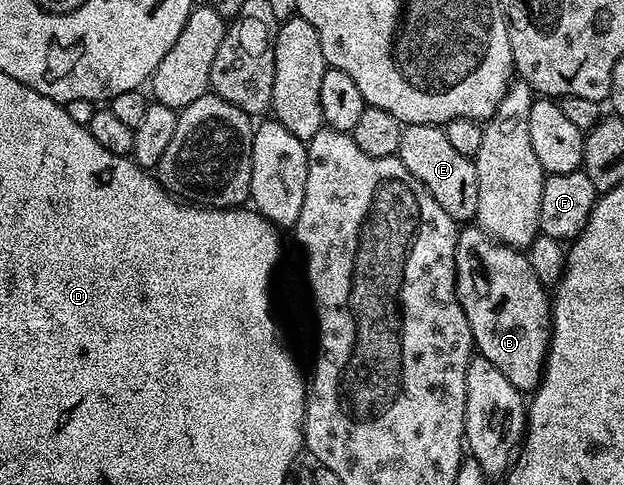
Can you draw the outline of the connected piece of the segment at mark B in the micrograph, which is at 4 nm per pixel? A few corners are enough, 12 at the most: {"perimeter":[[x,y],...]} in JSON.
{"perimeter":[[457,232],[456,298],[475,352],[535,390],[549,290],[521,250]]}

